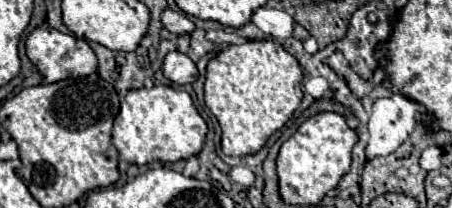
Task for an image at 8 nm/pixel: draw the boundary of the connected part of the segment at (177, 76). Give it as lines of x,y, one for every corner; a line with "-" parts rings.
171,51
163,59
163,75
177,85
187,85
199,77
199,71
197,65
185,53

